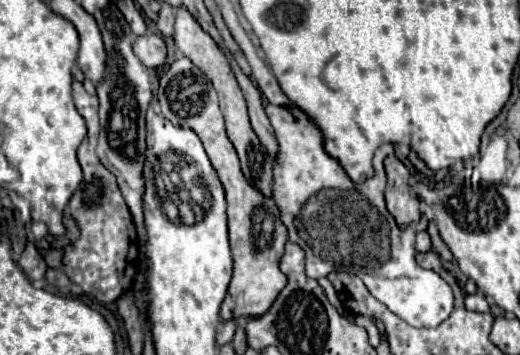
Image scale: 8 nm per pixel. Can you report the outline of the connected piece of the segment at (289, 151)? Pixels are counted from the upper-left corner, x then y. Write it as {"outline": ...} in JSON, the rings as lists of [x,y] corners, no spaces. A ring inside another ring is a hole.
{"outline":[[[266,106],[266,114],[274,126],[276,138],[280,142],[280,154],[278,162],[274,164],[274,184],[272,184],[272,196],[280,208],[280,218],[286,224],[290,232],[290,240],[300,244],[306,252],[306,274],[310,278],[322,278],[330,272],[350,272],[362,278],[370,294],[386,304],[396,316],[406,320],[410,326],[416,328],[434,328],[440,322],[444,322],[454,306],[452,288],[432,270],[424,270],[416,264],[416,230],[406,228],[400,230],[392,218],[392,214],[386,210],[384,204],[384,158],[378,160],[376,176],[368,178],[362,184],[354,184],[340,162],[332,158],[324,150],[324,134],[314,124],[314,120],[302,112],[296,106]]]}

